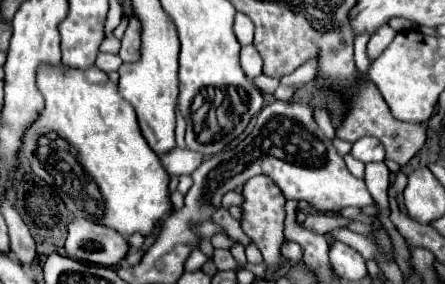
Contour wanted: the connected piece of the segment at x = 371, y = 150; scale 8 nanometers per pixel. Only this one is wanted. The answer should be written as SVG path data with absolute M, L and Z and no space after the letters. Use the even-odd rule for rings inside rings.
M364 136L360 140L356 140L352 144L352 152L350 152L356 160L362 160L364 164L368 162L380 162L384 160L384 146L372 138L372 136Z

